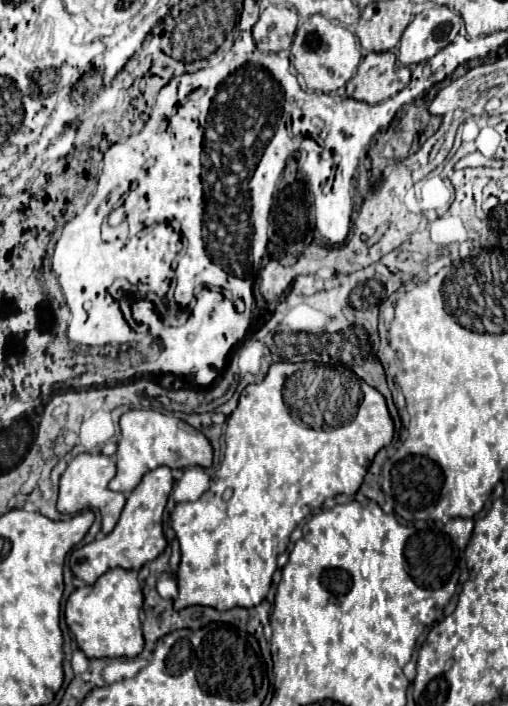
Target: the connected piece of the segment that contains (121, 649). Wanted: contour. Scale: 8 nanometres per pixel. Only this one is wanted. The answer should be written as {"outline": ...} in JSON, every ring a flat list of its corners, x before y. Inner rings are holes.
{"outline":[[115,569,99,577,93,585,75,589,65,605,65,621,73,631,79,649,89,657,127,657,133,659,143,651,143,633,139,611,143,607,143,589,137,571]]}

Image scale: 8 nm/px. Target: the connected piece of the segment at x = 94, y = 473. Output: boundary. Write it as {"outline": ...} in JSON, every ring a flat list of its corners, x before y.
{"outline":[[81,453,77,455,61,475,59,483,59,501,57,511,63,515,77,515,87,509,99,509,103,517,103,533,111,533,115,523,119,521,119,515,125,507,127,497,123,493,111,491,107,485,115,477,115,461,111,457,105,457,101,453]]}

